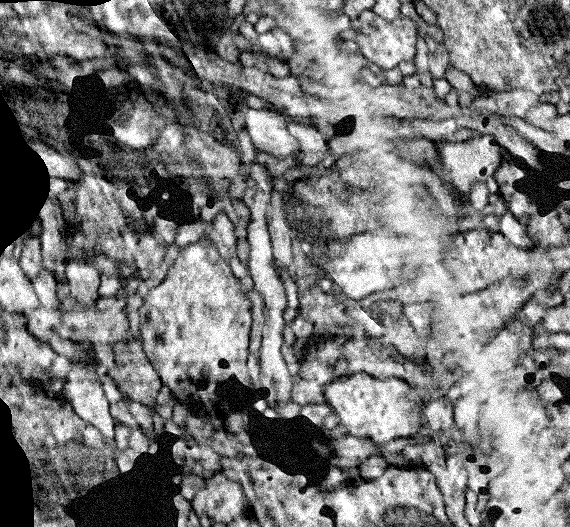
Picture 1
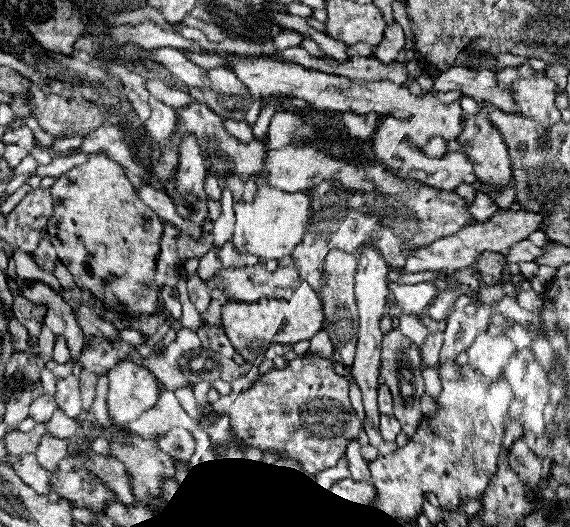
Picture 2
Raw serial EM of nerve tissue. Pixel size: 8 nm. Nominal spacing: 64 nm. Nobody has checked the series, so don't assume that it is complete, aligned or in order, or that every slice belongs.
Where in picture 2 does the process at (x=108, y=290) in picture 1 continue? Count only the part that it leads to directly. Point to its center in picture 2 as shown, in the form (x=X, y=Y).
(x=14, y=155)

